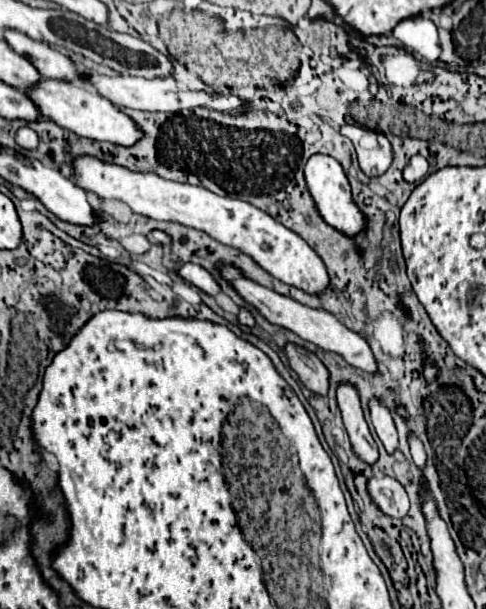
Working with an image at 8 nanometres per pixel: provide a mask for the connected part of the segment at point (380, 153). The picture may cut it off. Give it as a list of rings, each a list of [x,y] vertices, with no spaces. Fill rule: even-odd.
[[[344,126],[342,134],[352,140],[358,154],[360,170],[366,176],[380,176],[390,168],[392,144],[384,134],[366,130],[362,126]]]

